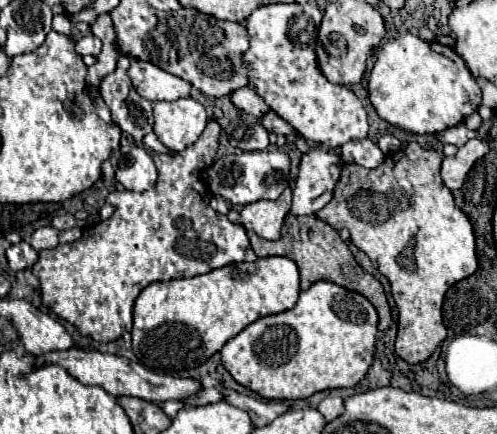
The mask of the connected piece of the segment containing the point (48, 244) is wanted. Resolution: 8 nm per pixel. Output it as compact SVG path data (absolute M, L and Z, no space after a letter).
M45 226L33 232L31 236L31 246L35 250L45 250L45 248L55 248L59 244L59 230L55 230L53 226Z

